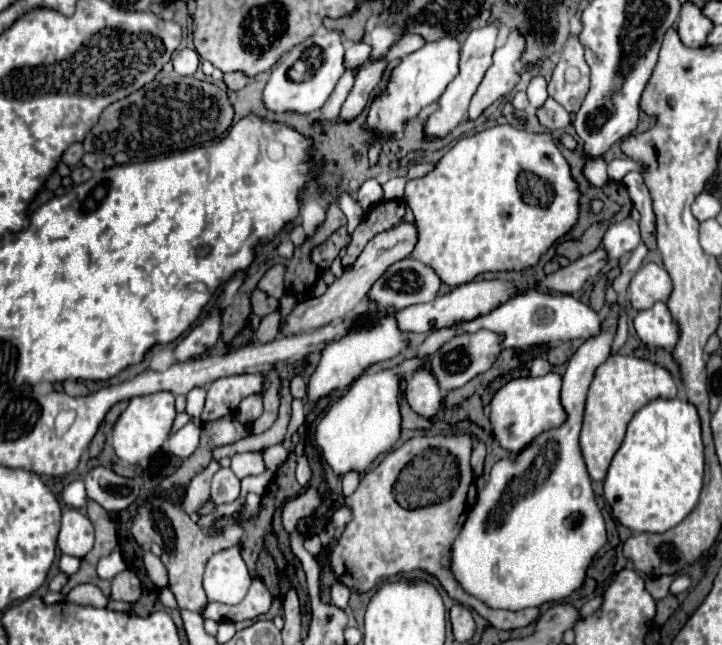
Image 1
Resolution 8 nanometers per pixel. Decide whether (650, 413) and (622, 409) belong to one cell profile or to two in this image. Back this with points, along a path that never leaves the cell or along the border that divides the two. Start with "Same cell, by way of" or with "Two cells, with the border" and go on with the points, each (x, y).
Two cells, with the border (602, 483), (607, 477), (613, 456), (623, 443), (627, 426), (633, 419), (633, 416), (645, 404), (655, 400), (655, 398), (669, 399), (680, 395)

